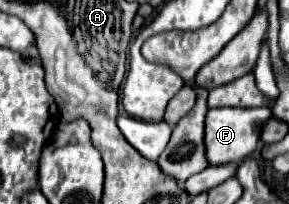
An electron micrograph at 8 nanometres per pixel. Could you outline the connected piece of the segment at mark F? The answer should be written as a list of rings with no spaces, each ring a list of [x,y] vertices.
[[[211,108],[205,120],[205,154],[209,158],[209,166],[243,162],[257,148],[261,126],[267,118],[271,118],[269,108]]]

